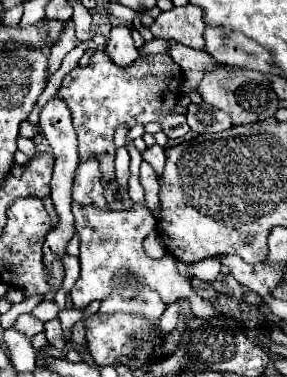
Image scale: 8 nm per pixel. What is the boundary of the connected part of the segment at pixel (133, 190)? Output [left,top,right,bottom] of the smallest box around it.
[127,143,145,205]

